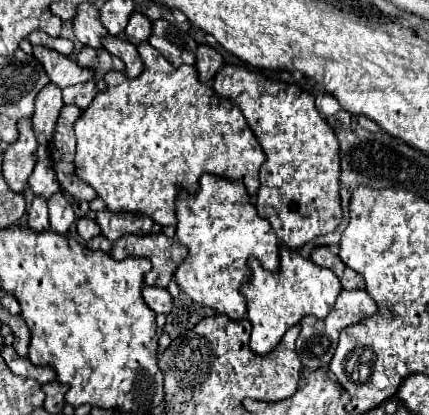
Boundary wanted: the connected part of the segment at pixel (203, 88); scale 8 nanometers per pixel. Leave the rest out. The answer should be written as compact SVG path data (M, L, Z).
M140 43L138 53L144 61L142 75L130 79L124 73L110 71L106 75L108 89L98 93L74 123L76 173L96 189L98 197L106 201L112 213L148 215L162 227L176 225L174 203L178 199L178 185L186 193L198 193L198 179L202 173L238 179L244 183L248 195L254 197L260 185L258 171L266 157L258 139L246 133L248 125L240 107L230 99L218 97L212 87L200 83L196 67L172 67L150 43Z

